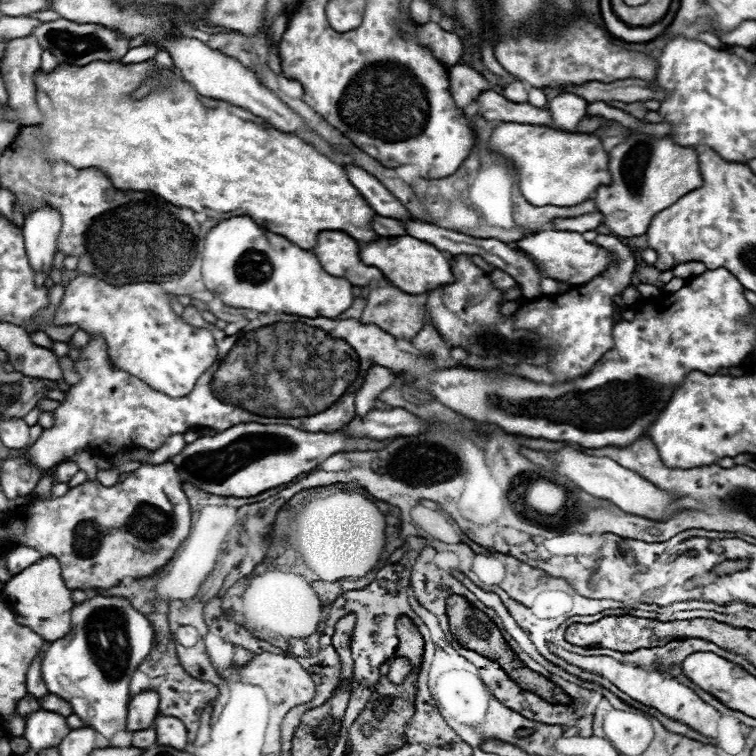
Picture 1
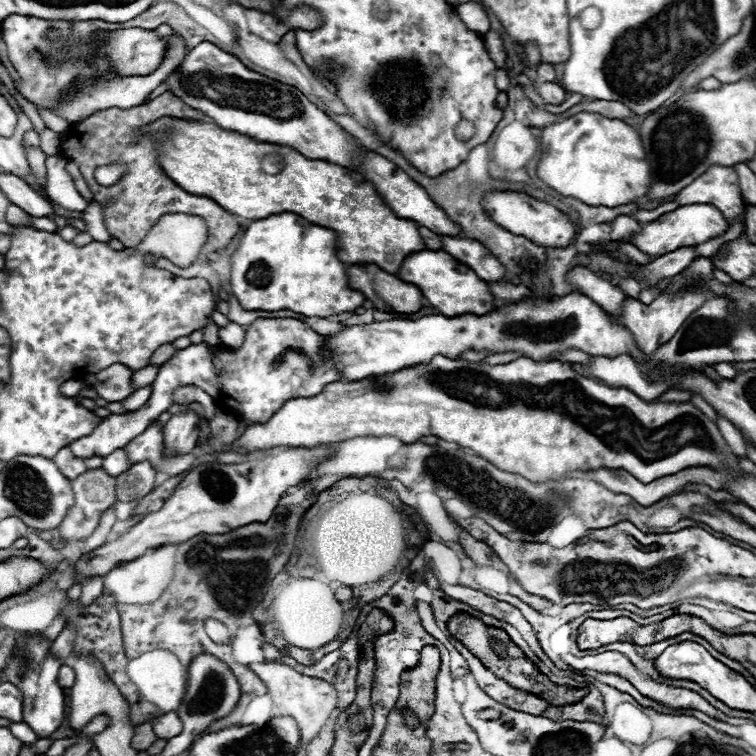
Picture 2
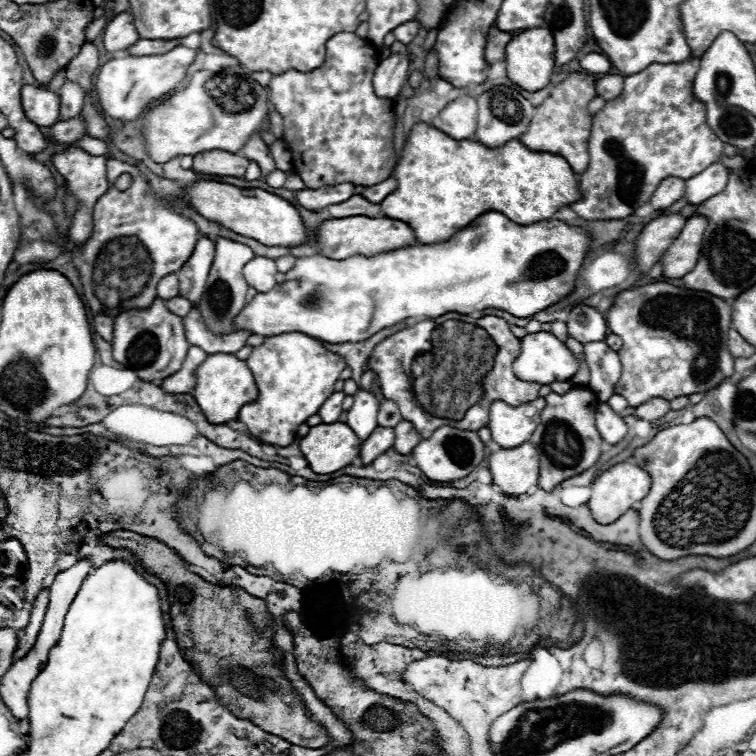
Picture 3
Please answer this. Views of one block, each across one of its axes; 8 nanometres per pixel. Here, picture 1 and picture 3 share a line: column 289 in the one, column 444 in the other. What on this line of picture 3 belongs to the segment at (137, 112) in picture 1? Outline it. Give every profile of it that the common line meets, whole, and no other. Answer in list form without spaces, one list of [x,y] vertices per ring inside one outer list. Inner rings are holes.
[[[418,122],[410,130],[392,176],[398,180],[398,186],[392,194],[388,194],[388,198],[380,202],[380,210],[388,218],[400,218],[402,222],[408,222],[420,244],[448,240],[452,234],[468,226],[468,222],[490,210],[498,210],[512,222],[526,226],[532,222],[548,220],[558,208],[570,206],[576,202],[576,198],[580,198],[576,174],[562,156],[550,152],[532,152],[518,140],[510,140],[498,148],[488,148],[476,140],[454,140],[424,122]]]

